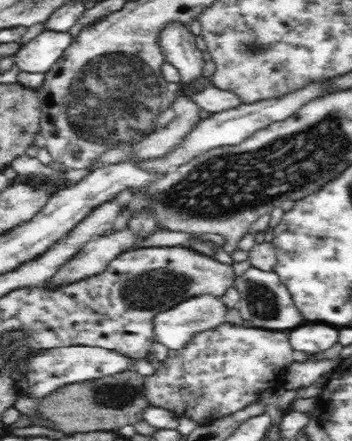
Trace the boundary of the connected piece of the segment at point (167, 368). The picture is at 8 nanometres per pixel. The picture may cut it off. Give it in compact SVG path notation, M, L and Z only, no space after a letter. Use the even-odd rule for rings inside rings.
M230 323L197 335L184 350L169 350L168 358L158 364L158 373L148 378L148 399L156 407L172 410L178 417L190 417L202 424L210 417L215 419L236 413L257 401L257 393L272 388L284 369L292 363L292 347L288 345L288 335L280 331L252 327L235 326Z

